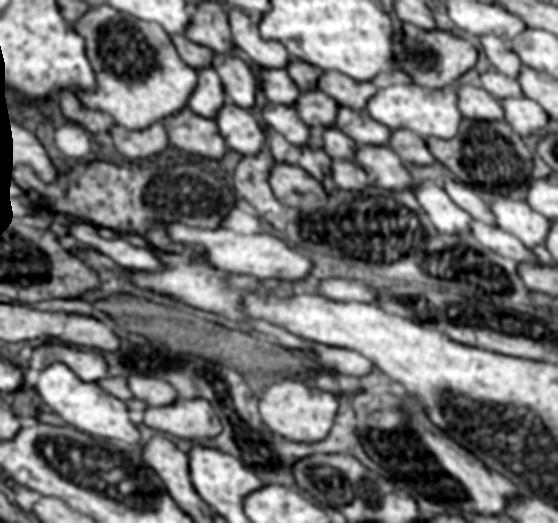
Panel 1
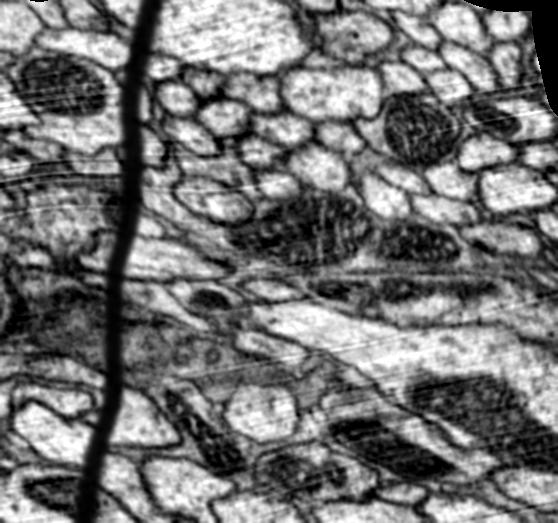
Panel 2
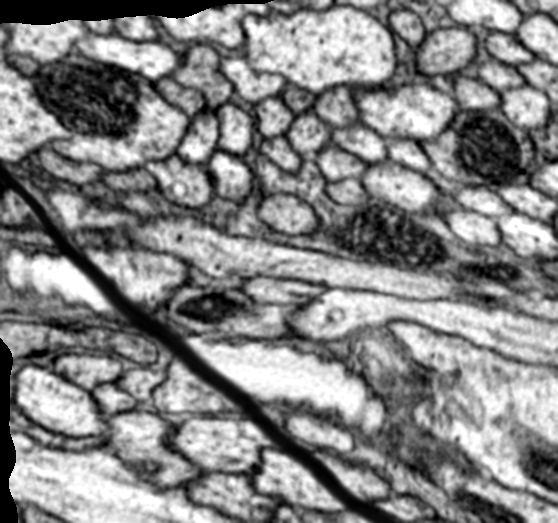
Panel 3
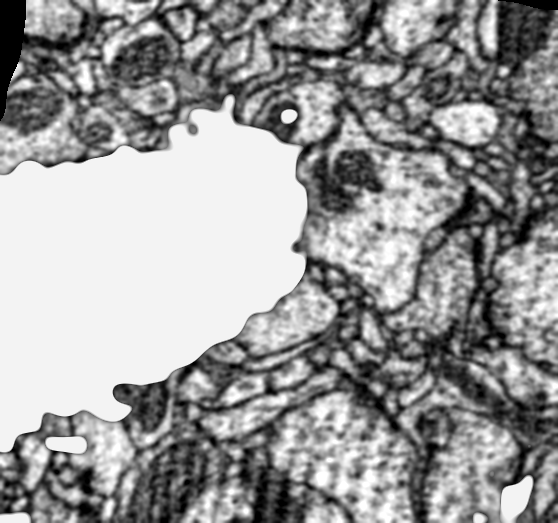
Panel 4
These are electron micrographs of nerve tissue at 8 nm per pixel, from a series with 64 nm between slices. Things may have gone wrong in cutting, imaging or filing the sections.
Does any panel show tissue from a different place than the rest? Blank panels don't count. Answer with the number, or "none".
4

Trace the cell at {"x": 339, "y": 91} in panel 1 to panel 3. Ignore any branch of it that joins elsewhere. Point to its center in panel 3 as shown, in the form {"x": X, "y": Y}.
{"x": 337, "y": 108}

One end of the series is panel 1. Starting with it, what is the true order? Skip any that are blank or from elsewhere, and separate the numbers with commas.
1, 2, 3

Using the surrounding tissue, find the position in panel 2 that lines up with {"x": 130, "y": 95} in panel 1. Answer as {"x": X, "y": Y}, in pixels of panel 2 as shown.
{"x": 70, "y": 121}

